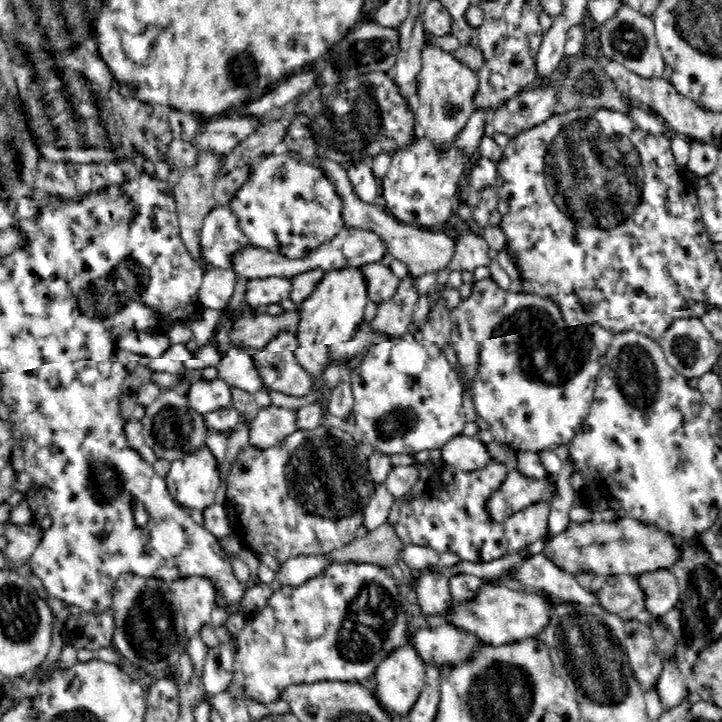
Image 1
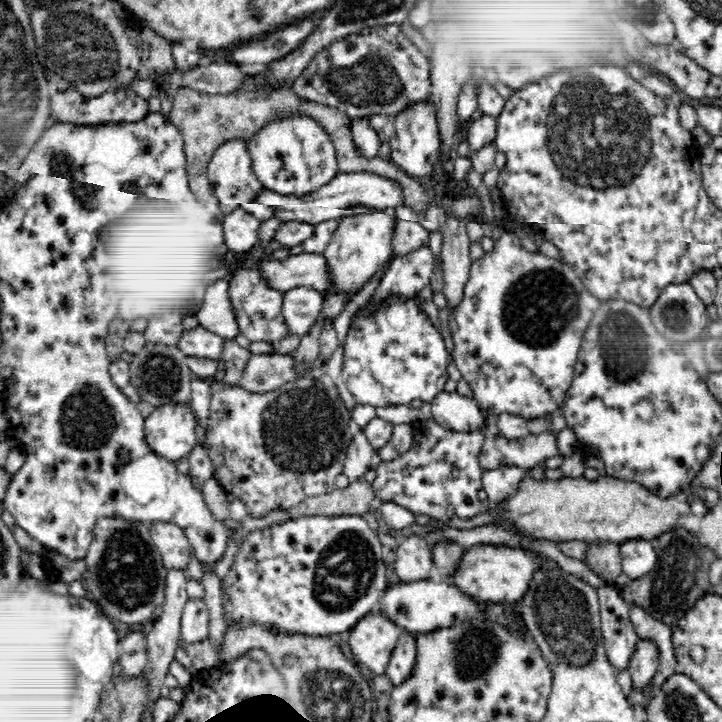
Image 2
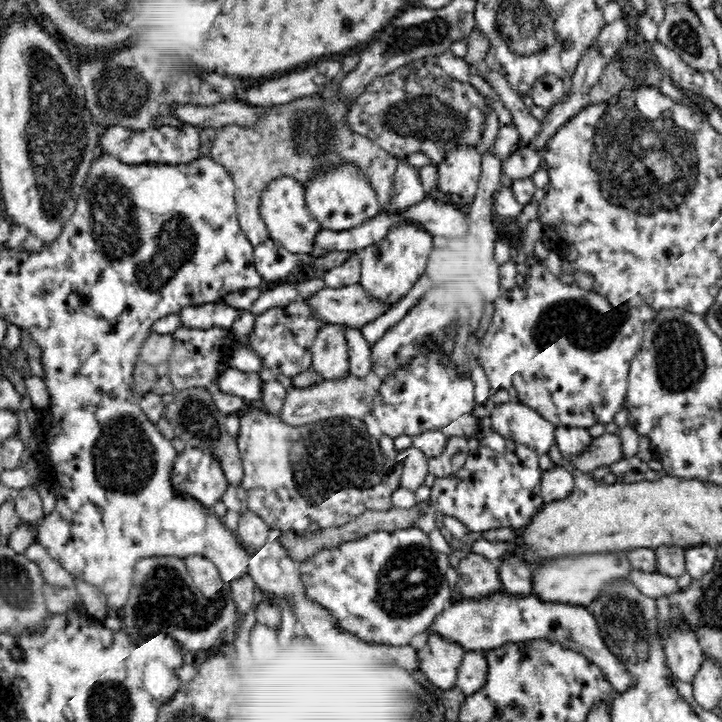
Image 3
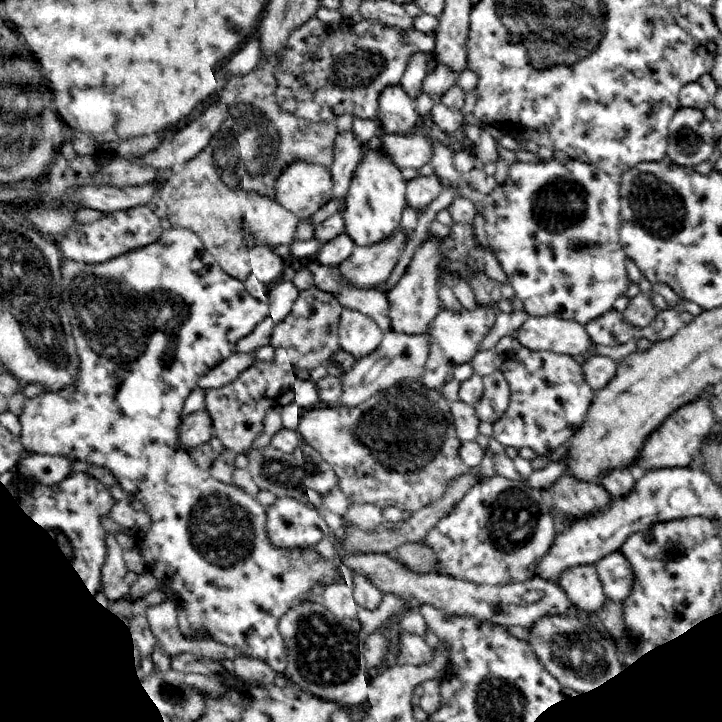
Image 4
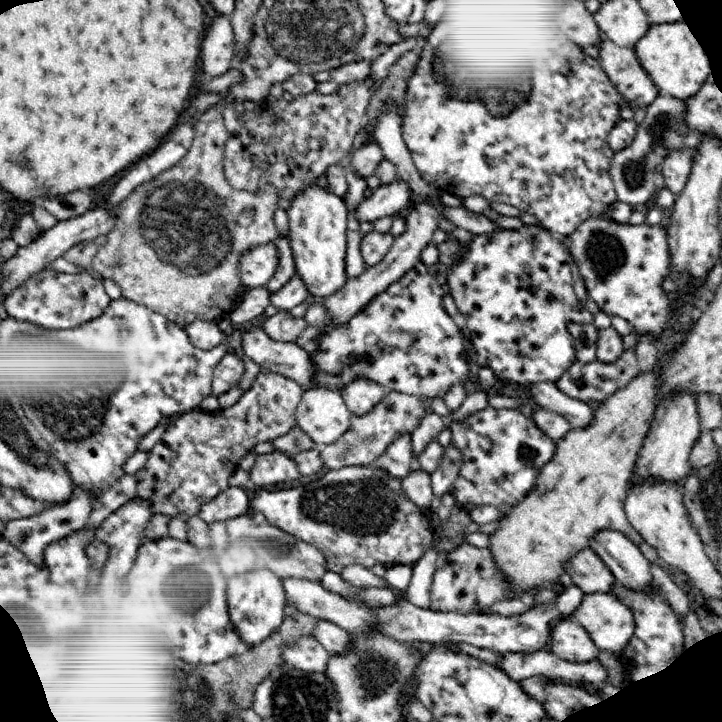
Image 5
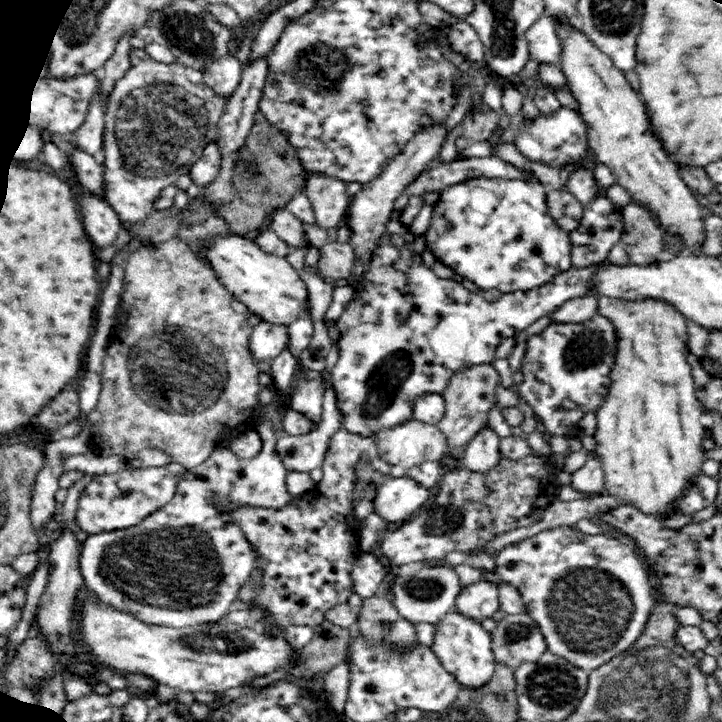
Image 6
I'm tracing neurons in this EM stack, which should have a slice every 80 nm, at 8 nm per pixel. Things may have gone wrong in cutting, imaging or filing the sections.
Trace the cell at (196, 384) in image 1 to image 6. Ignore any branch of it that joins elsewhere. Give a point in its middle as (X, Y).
(395, 501)

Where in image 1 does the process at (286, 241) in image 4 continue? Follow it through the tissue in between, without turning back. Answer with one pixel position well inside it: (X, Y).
(220, 238)

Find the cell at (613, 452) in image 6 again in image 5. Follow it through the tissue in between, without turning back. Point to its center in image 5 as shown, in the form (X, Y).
(582, 490)

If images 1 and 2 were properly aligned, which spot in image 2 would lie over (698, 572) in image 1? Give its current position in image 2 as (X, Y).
(676, 539)

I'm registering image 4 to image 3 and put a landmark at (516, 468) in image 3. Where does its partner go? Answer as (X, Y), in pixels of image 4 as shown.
(560, 375)

